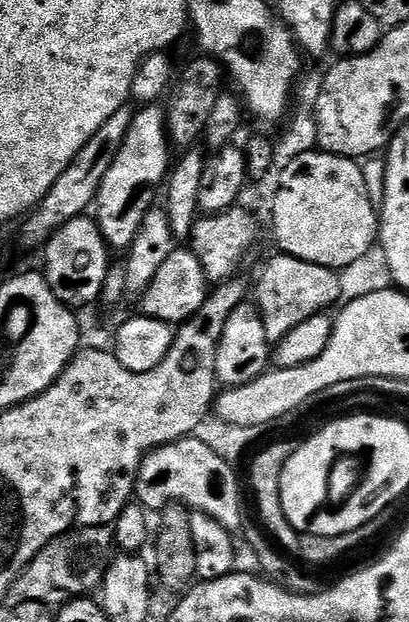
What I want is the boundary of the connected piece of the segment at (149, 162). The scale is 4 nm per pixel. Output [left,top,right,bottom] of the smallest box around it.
[94,106,170,250]

